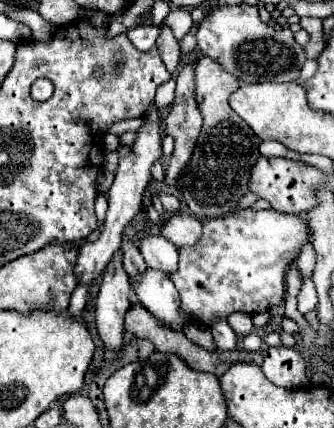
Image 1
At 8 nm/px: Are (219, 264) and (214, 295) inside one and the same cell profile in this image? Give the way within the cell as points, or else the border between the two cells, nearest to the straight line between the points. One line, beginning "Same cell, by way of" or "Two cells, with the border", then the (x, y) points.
Same cell, by way of (216, 293)

